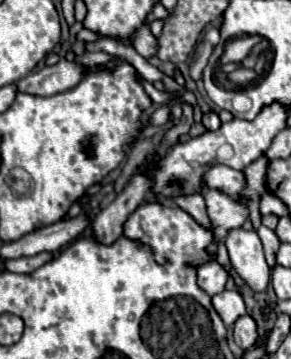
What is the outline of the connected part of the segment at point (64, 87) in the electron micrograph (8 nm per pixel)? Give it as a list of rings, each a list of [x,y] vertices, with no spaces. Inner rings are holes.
[[[60,59],[52,67],[42,67],[40,71],[26,75],[16,83],[16,87],[22,93],[48,97],[48,95],[56,95],[72,89],[82,79],[82,75],[84,75],[84,67],[70,63],[66,59]]]

